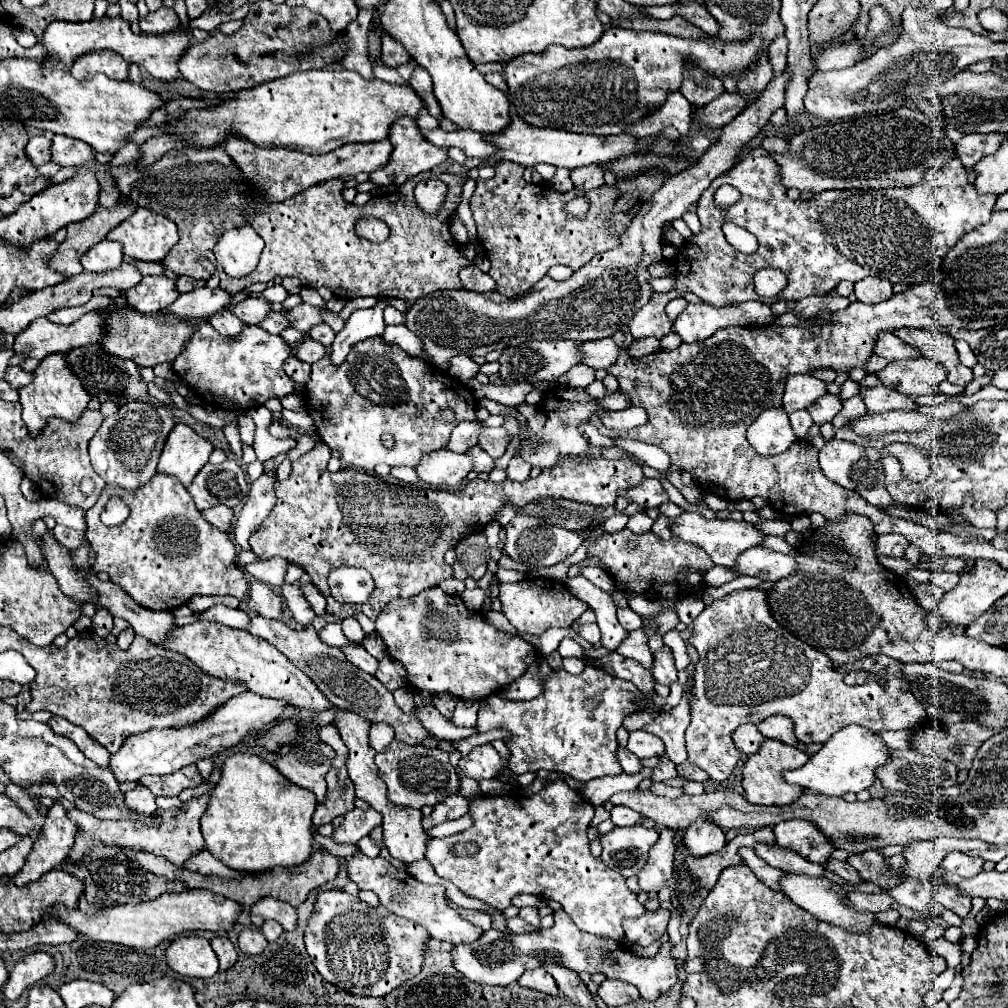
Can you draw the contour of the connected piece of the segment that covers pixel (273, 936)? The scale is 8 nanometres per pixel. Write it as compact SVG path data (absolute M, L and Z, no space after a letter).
M266 920L266 922L264 922L264 926L262 926L260 930L262 930L262 934L266 936L266 940L268 940L268 942L278 940L278 938L282 936L282 932L284 932L284 930L282 930L282 926L280 926L278 922L274 922L274 920Z

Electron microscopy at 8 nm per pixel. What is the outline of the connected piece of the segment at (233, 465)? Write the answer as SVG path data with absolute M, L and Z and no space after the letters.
M228 458L218 466L206 464L188 486L188 492L192 494L196 508L204 512L218 504L228 508L242 506L248 498L248 488L250 484L246 482L242 466Z

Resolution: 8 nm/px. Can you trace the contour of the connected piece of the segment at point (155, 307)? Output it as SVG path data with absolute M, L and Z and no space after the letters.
M144 276L140 284L126 290L122 296L138 312L158 312L164 306L172 304L180 292L176 290L174 280L166 276Z

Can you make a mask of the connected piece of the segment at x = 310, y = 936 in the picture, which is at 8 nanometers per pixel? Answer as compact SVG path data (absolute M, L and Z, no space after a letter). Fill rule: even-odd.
M338 890L318 894L304 932L306 950L320 976L330 984L346 988L344 992L352 990L354 994L358 992L366 996L386 996L414 978L422 970L428 940L430 936L426 928L412 926L410 920L388 912L384 906L368 906L356 896ZM352 950L356 950L358 956L352 954ZM362 972L368 974L362 976Z

